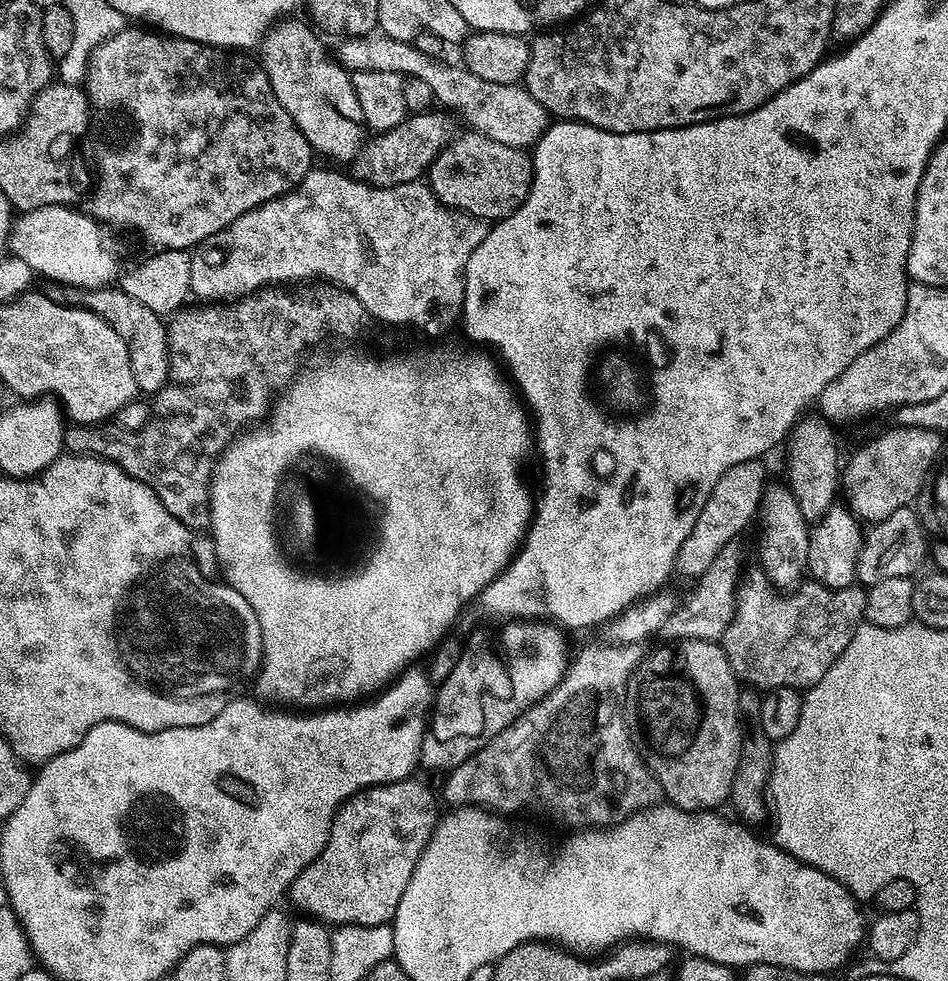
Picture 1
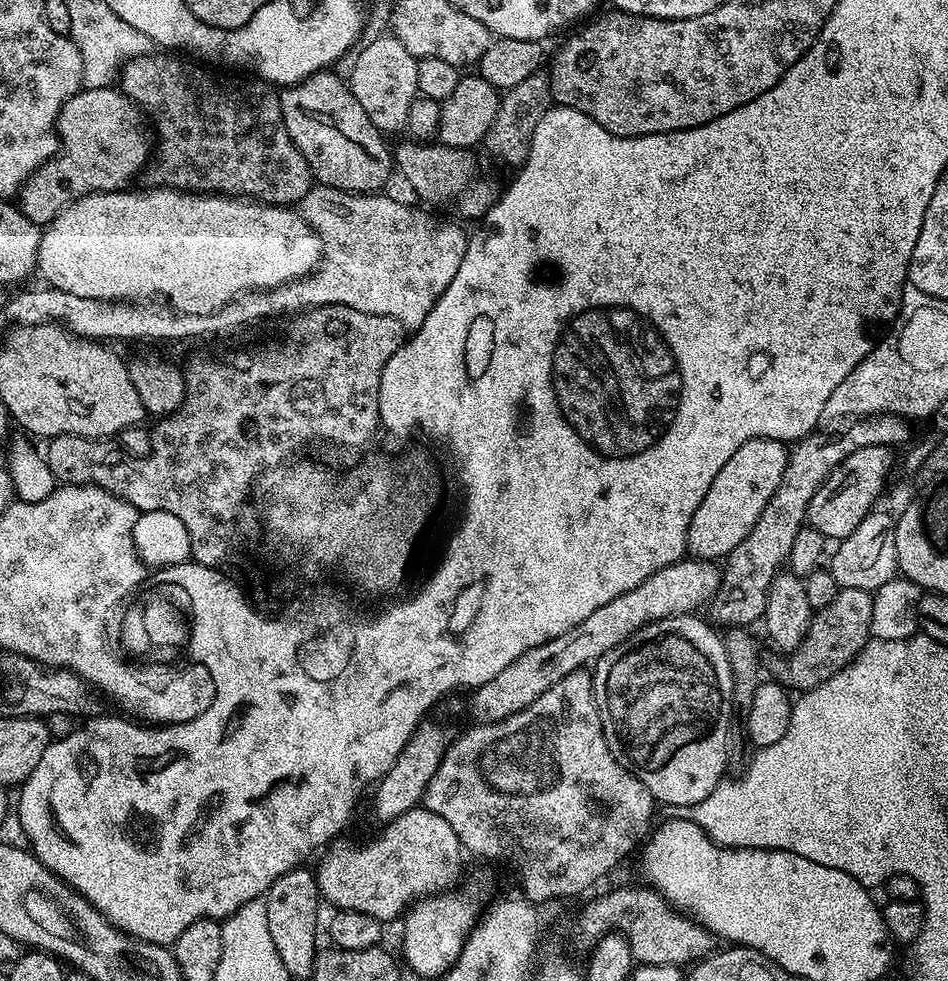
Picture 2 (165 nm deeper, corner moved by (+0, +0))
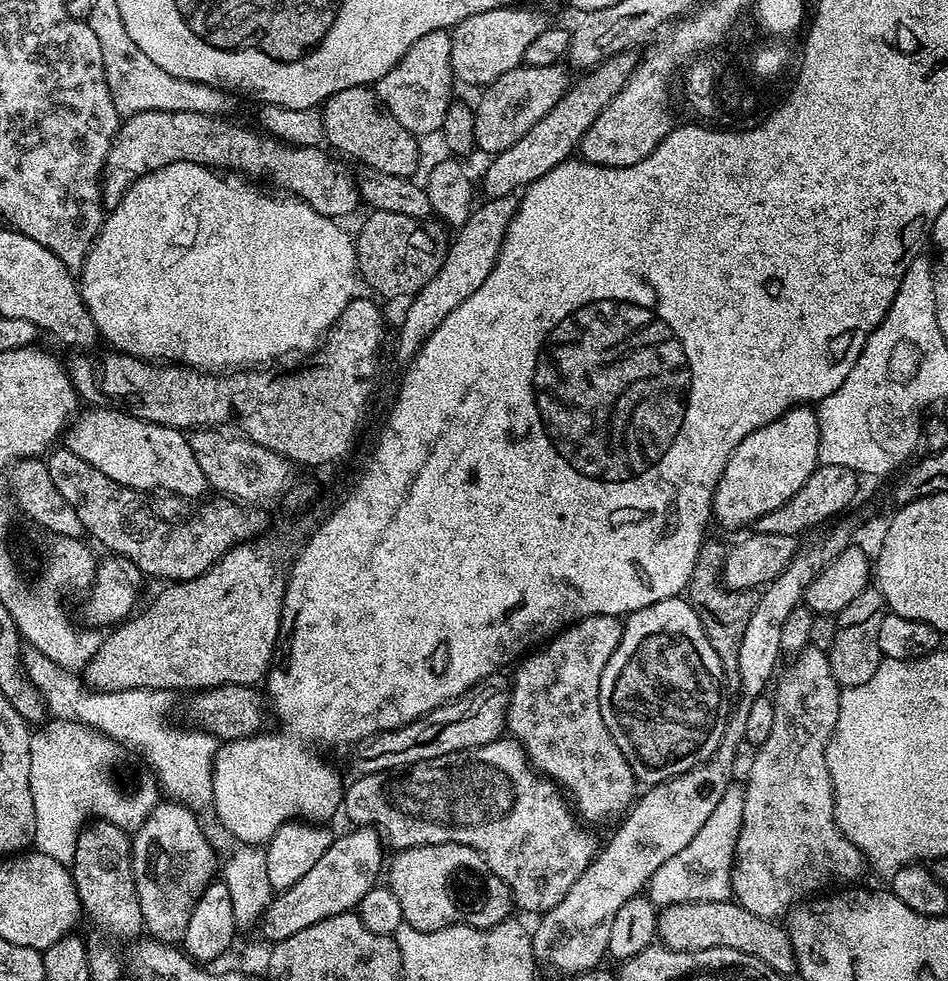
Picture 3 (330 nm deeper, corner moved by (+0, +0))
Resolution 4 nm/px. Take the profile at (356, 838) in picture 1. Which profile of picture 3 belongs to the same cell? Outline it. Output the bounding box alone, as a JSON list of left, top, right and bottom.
[386,844,513,932]

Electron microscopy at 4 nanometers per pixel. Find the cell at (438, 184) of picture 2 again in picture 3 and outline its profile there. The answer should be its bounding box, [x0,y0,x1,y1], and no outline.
[319,87,420,177]

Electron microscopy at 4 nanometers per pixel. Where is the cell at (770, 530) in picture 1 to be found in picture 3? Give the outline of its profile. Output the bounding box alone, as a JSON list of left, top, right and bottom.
[730,646,866,920]

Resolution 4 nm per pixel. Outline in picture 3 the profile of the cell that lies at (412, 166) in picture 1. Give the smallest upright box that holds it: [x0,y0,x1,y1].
[474,64,570,154]

